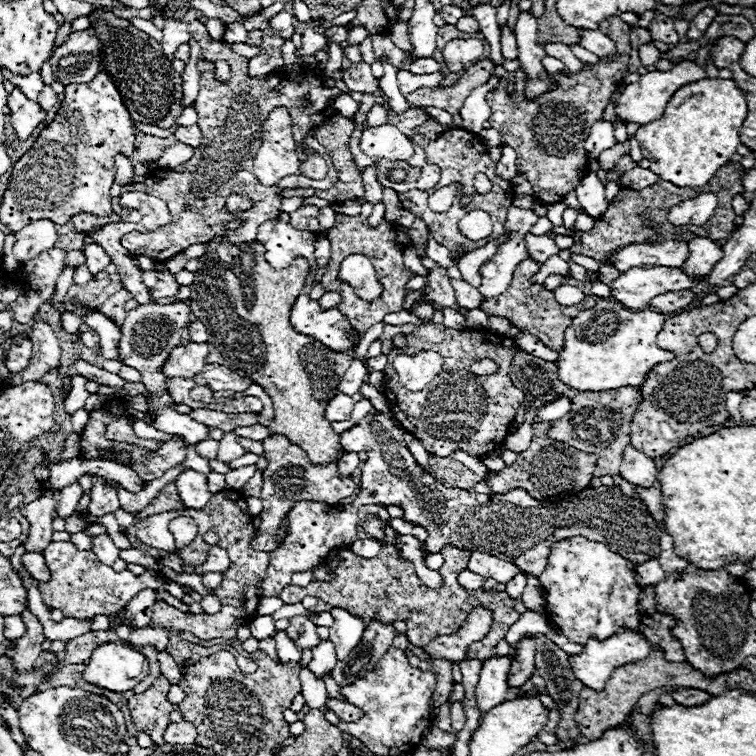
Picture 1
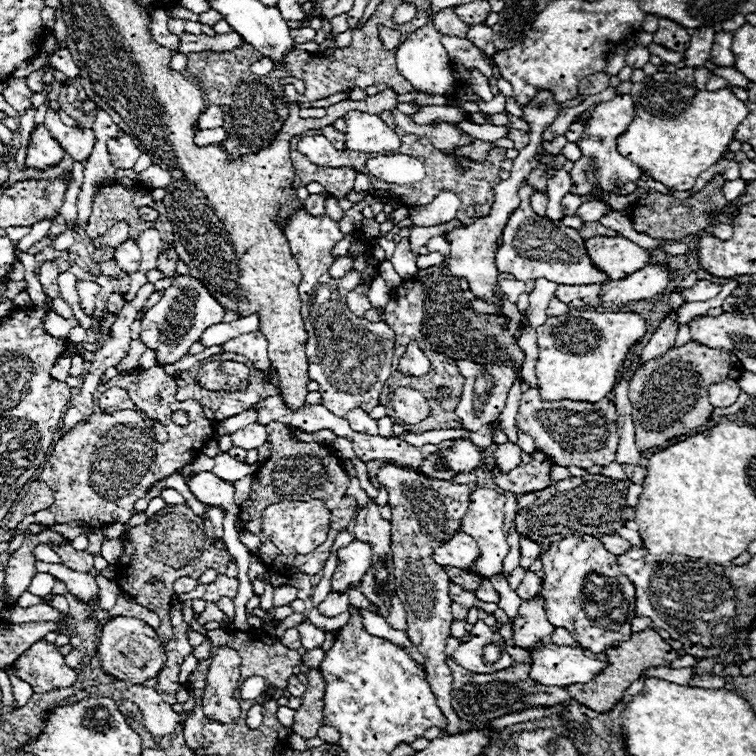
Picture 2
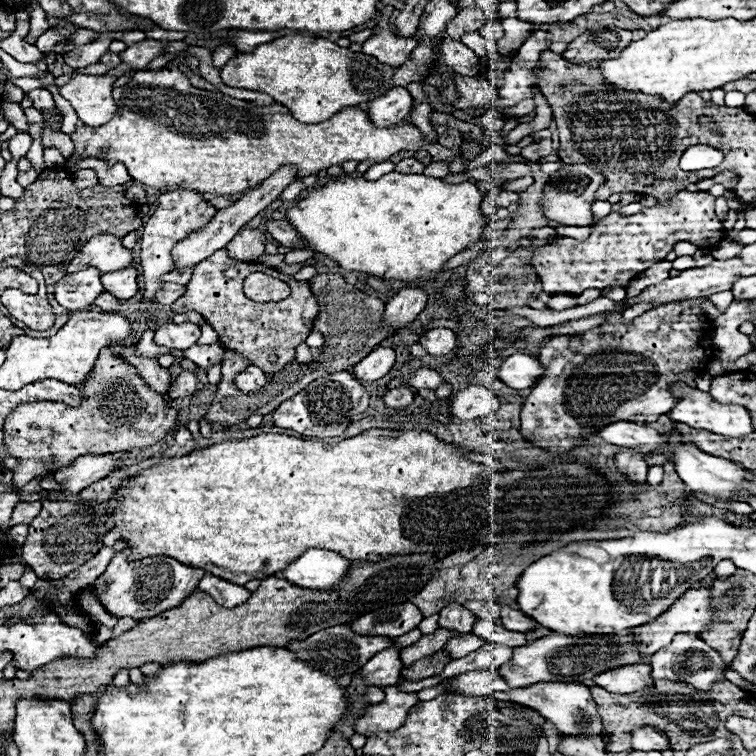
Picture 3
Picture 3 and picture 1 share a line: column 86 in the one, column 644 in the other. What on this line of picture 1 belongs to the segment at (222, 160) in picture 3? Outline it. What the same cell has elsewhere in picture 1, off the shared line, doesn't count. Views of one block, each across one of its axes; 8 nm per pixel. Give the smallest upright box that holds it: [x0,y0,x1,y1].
[634,78,748,188]

